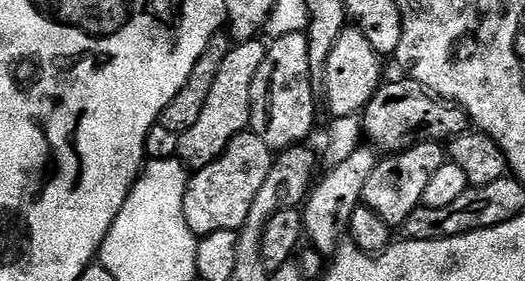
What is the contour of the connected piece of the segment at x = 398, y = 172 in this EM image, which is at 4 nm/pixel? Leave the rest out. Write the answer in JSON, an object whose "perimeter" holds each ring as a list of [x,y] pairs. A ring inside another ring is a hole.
{"perimeter":[[[421,142],[412,148],[402,150],[399,154],[383,157],[372,172],[372,176],[368,176],[368,184],[364,184],[362,201],[389,226],[402,228],[408,218],[423,205],[422,197],[424,190],[428,188],[428,182],[447,161],[447,151],[440,142]]]}

